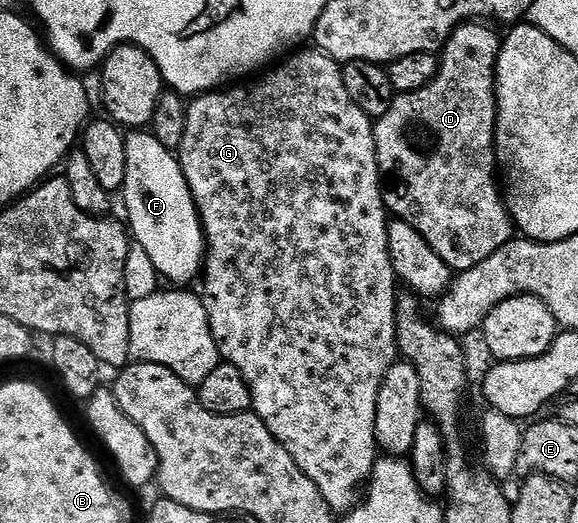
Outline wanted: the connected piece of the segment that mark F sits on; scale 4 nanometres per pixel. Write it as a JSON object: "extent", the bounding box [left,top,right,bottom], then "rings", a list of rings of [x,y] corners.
{"extent":[121,129,205,284],"rings":[[[146,129],[132,130],[125,137],[125,184],[121,199],[127,205],[126,225],[132,239],[141,245],[159,273],[171,284],[187,284],[200,277],[205,261],[203,221],[189,192],[185,172],[176,151],[165,148]]]}

